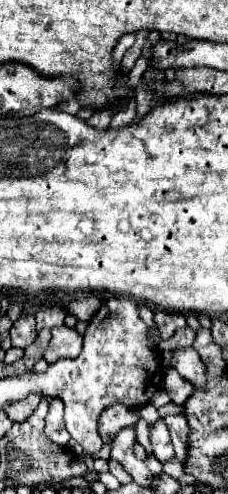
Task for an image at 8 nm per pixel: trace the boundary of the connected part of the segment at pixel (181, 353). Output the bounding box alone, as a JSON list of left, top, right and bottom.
[168,348,206,388]

